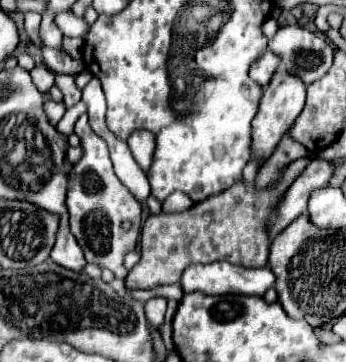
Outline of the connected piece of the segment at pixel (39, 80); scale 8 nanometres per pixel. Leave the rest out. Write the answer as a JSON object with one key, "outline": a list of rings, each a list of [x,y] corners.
{"outline":[[[36,65],[32,71],[32,81],[34,85],[42,91],[42,93],[48,93],[48,89],[54,85],[54,73],[46,67],[46,65]]]}

